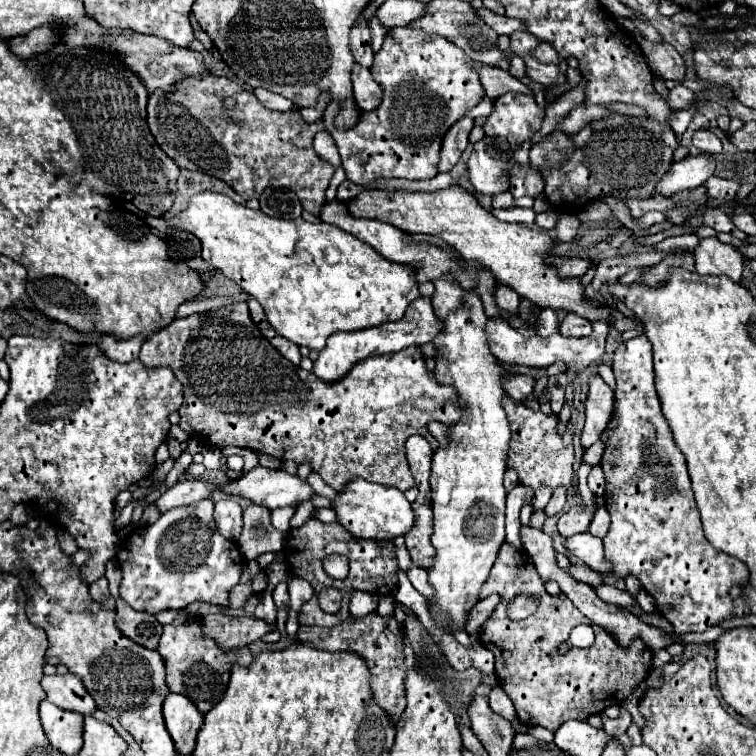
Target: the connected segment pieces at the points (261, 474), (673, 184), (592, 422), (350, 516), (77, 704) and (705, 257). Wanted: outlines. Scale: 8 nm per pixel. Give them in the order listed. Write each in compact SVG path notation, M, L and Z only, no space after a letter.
M262 466L252 468L238 480L218 486L228 496L240 496L252 504L262 504L270 510L300 504L314 496L308 482L284 470L268 470Z
M710 154L686 156L684 160L674 162L672 168L664 174L656 194L672 196L674 192L696 188L714 174L714 168L716 168L716 160Z
M590 378L590 390L586 400L586 424L582 430L582 448L590 448L596 440L600 440L602 430L606 430L614 408L614 392L612 388L600 378Z
M354 478L354 482L348 482L346 488L332 500L332 510L336 512L338 524L350 530L352 536L364 540L394 540L396 536L406 534L414 524L410 502L400 490L372 484L364 478Z
M54 674L54 676L44 676L42 678L42 688L46 690L46 698L56 704L62 710L72 710L72 712L80 712L84 716L94 714L96 710L96 702L92 700L92 696L86 692L84 684L80 678L76 678L74 674Z
M718 238L700 240L698 248L694 250L694 258L698 274L728 276L732 282L742 280L744 256L734 246L722 244Z

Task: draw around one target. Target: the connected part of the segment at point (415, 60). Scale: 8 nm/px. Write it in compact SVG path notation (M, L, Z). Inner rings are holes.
M394 28L394 30L388 30L388 34L384 36L384 46L382 50L374 56L374 64L370 66L370 72L372 72L372 78L382 86L382 102L378 108L370 110L370 112L360 112L360 118L358 122L352 126L352 128L344 128L344 130L338 130L334 120L336 120L336 114L340 112L340 106L338 102L330 102L330 106L326 108L326 114L324 114L324 122L326 122L326 130L334 136L336 140L336 146L338 146L338 152L340 152L340 158L342 158L342 166L346 170L346 176L350 182L354 184L368 184L368 182L374 182L374 180L380 180L380 178L406 178L406 180L424 180L424 178L434 178L438 174L438 162L436 162L436 138L442 136L458 118L462 118L466 114L466 110L470 110L472 106L478 105L482 99L486 96L484 90L482 90L482 84L480 84L480 78L476 74L476 70L470 66L472 60L466 58L466 54L462 54L462 50L458 50L458 46L454 46L452 42L446 42L442 36L436 36L436 34L426 34L422 30L414 30L414 28Z

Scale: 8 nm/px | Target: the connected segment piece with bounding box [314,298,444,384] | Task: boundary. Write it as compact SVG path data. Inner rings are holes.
M418 298L414 300L404 318L398 322L386 322L382 326L376 328L366 328L366 330L356 330L356 332L336 332L328 338L326 348L320 352L318 360L314 362L314 374L322 380L322 382L338 382L340 378L344 378L352 366L356 362L362 362L370 356L376 354L392 354L398 350L404 350L408 346L422 346L428 344L436 338L436 334L444 328L444 324L436 318L434 310L432 310L432 302L430 298Z

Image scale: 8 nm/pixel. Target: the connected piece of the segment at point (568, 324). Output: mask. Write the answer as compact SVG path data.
M570 312L570 314L566 314L566 318L560 324L560 334L562 336L572 336L572 338L590 336L592 334L592 324L586 318Z

